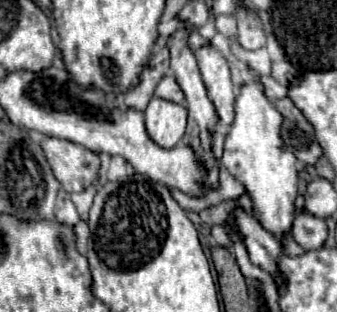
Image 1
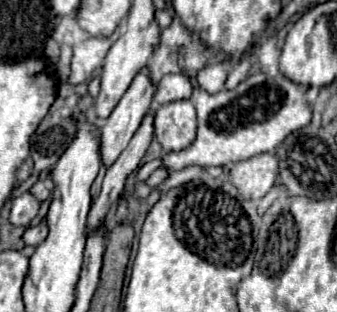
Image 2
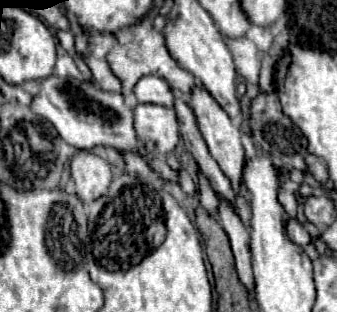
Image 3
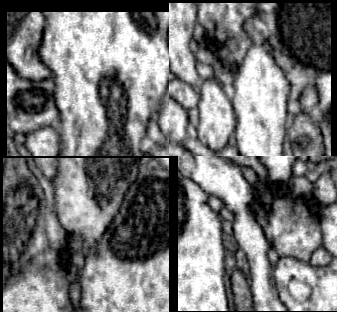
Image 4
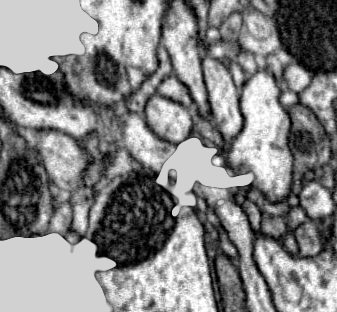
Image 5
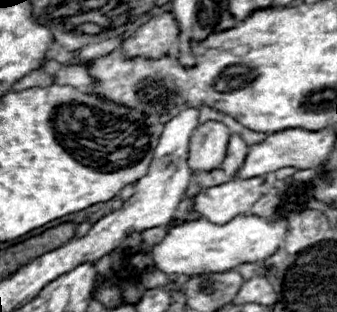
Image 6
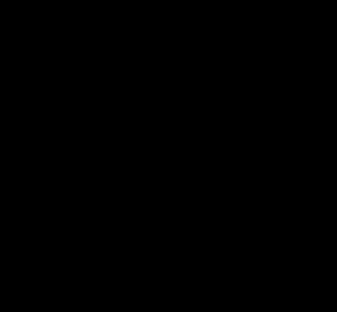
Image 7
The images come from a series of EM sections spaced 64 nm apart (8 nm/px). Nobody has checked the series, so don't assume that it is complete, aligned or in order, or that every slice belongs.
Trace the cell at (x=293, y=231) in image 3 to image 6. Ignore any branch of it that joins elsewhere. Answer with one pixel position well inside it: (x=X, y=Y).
(x=96, y=311)

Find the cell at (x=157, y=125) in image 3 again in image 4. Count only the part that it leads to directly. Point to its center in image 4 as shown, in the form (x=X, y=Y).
(x=169, y=121)

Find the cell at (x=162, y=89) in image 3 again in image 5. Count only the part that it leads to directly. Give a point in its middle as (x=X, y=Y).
(x=172, y=88)

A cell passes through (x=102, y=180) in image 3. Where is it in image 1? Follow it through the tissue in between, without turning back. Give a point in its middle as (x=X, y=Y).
(x=73, y=167)

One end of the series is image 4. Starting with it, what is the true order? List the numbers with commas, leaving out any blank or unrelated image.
4, 6, 5, 1, 2, 3

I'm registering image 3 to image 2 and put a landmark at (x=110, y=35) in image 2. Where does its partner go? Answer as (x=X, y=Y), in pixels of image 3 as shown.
(x=226, y=31)

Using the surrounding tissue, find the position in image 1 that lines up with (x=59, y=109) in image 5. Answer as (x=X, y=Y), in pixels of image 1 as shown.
(x=55, y=110)

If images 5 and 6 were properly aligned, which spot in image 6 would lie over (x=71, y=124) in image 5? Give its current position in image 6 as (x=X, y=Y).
(x=181, y=53)

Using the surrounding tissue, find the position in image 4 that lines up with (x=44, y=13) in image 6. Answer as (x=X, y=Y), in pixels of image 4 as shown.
(x=8, y=254)

